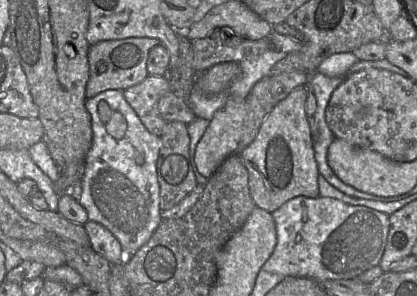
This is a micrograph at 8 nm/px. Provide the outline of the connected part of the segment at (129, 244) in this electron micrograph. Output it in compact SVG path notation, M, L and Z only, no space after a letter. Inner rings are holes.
M107 90L92 98L86 98L85 107L91 116L93 141L84 160L79 203L87 211L88 220L98 222L106 227L120 242L125 255L130 256L148 242L162 221L157 180L157 160L161 148L161 139L146 129L134 109L125 99L123 91ZM99 102L106 102L112 111L121 113L126 119L127 129L121 139L115 139L108 134L105 123L98 114ZM135 155L143 155L144 162L142 165L136 163Z

